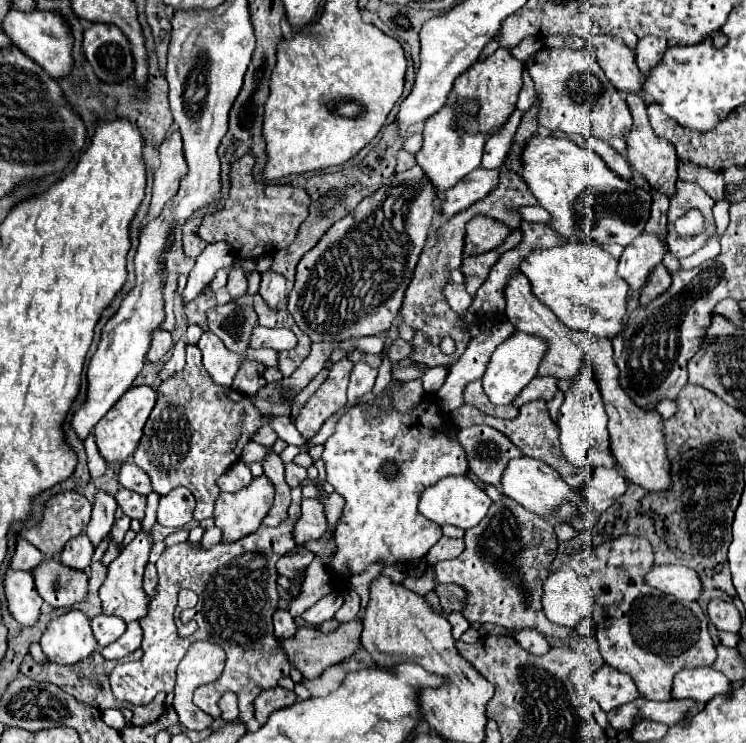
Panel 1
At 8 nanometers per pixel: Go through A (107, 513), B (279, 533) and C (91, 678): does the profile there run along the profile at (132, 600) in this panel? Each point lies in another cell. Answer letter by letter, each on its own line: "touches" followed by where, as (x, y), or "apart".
A: apart
B: touches (147, 609)
C: apart

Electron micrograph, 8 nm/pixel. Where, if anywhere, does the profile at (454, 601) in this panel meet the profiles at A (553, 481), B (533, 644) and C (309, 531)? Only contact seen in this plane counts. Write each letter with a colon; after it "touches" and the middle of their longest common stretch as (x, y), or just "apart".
A: apart
B: apart
C: apart

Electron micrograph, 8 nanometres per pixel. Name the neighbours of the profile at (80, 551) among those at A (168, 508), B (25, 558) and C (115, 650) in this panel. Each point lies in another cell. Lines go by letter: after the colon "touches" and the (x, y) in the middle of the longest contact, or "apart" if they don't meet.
A: apart
B: apart
C: apart

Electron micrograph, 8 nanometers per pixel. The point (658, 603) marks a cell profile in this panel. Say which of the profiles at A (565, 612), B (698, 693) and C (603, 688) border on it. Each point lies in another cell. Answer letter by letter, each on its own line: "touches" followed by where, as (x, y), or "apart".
A: touches (594, 596)
B: touches (682, 669)
C: touches (626, 673)

